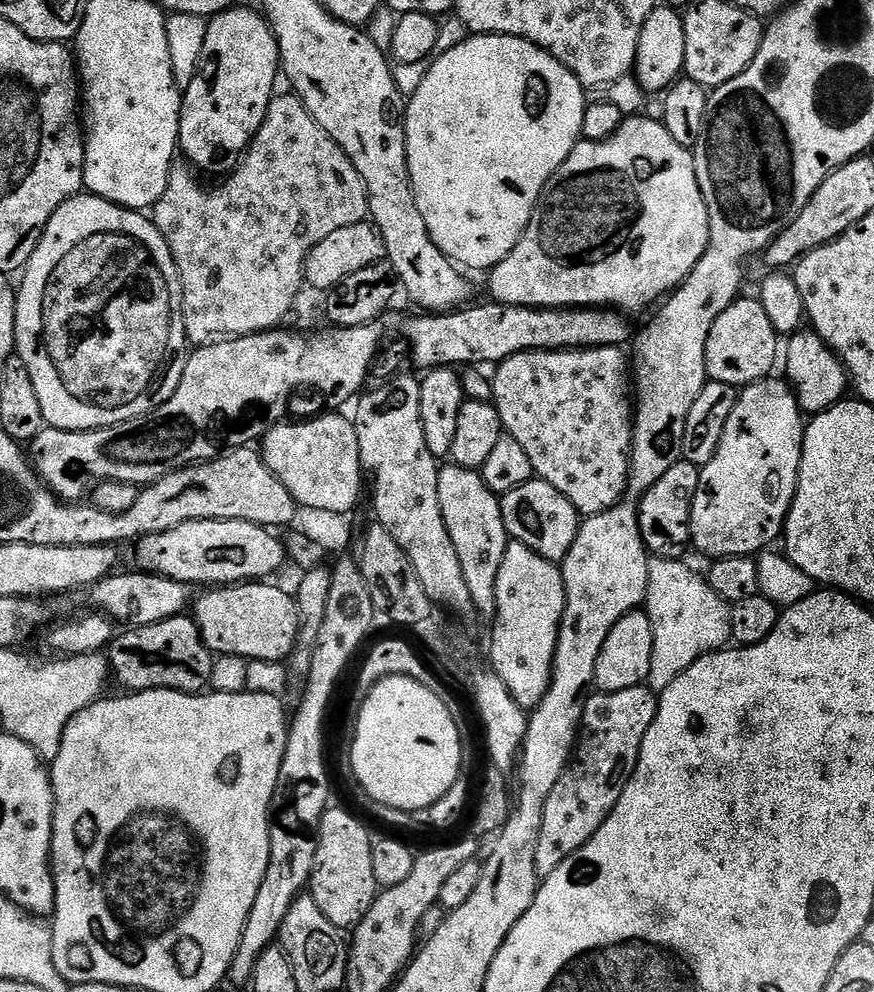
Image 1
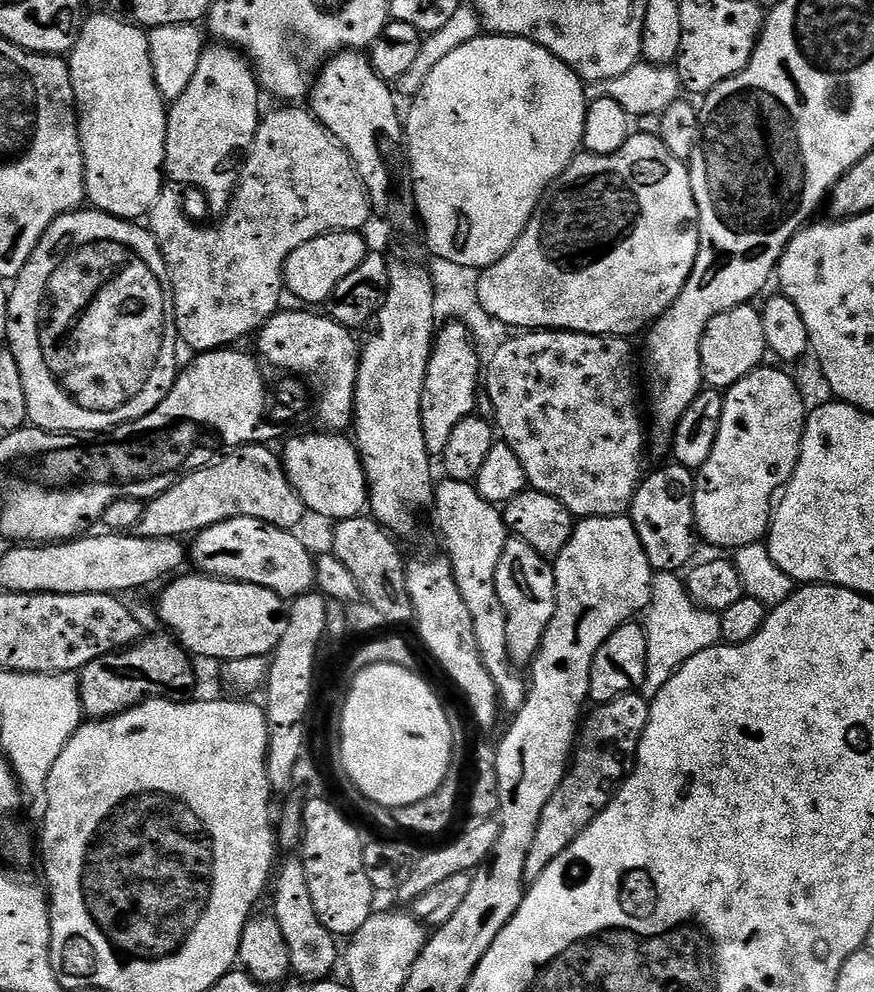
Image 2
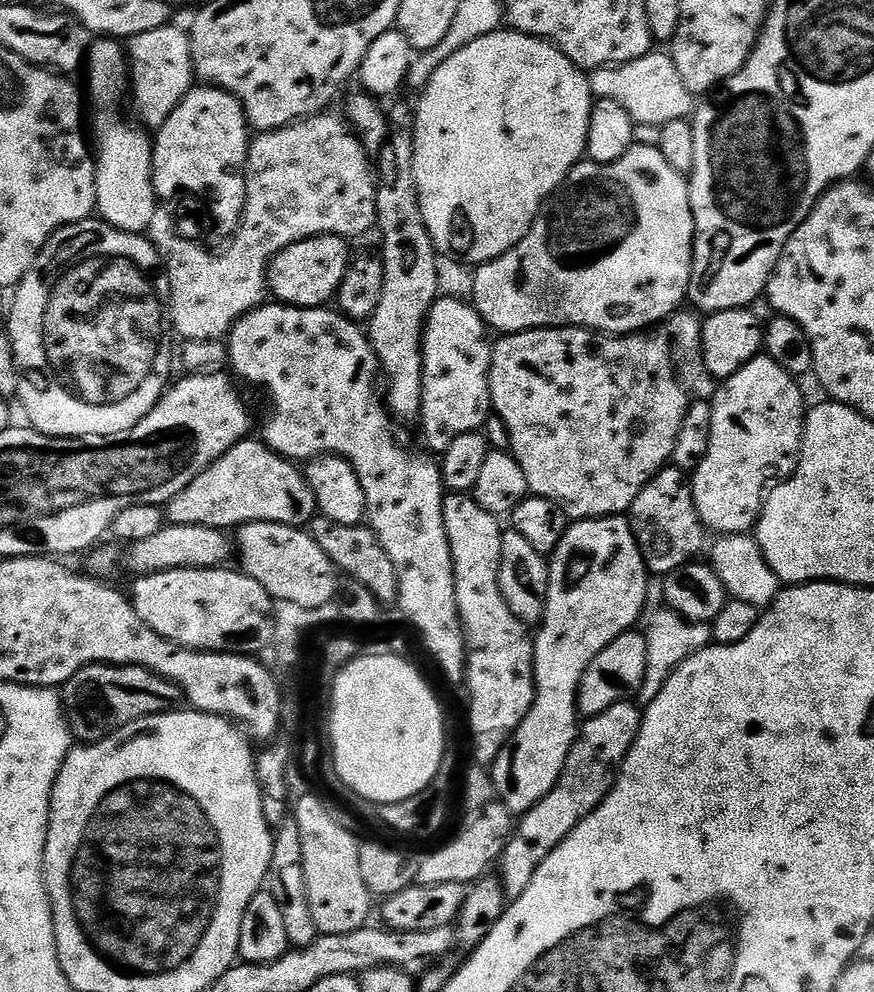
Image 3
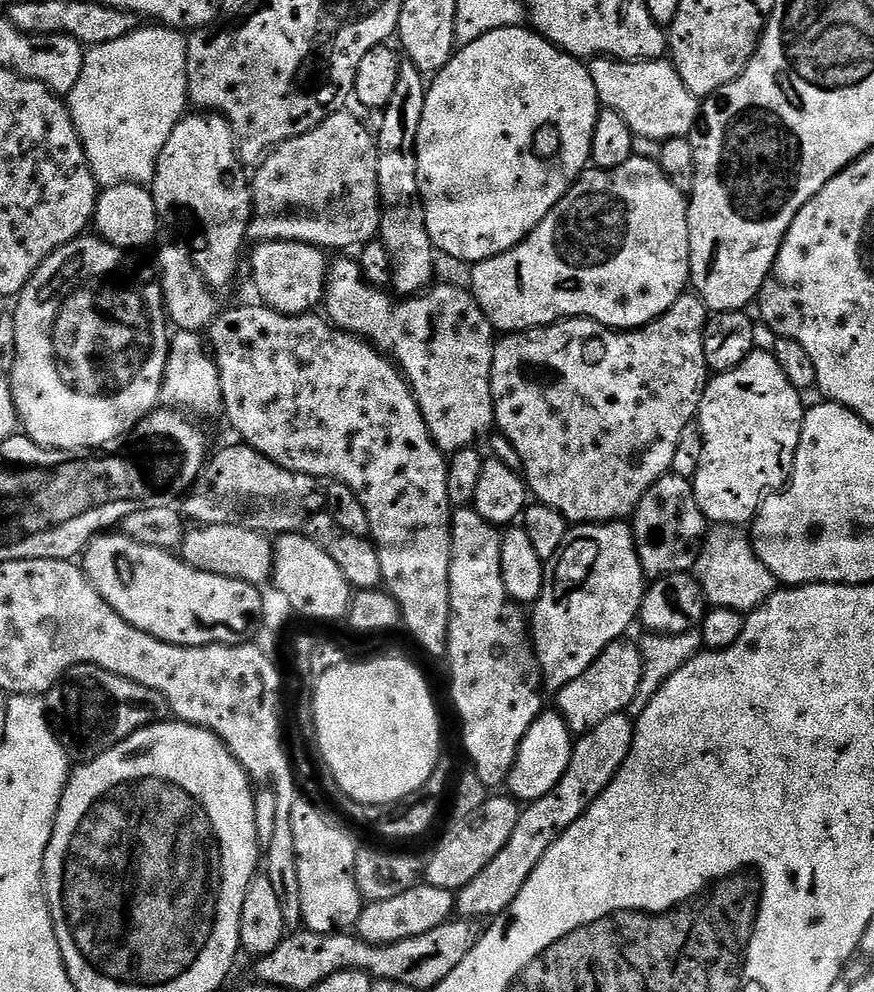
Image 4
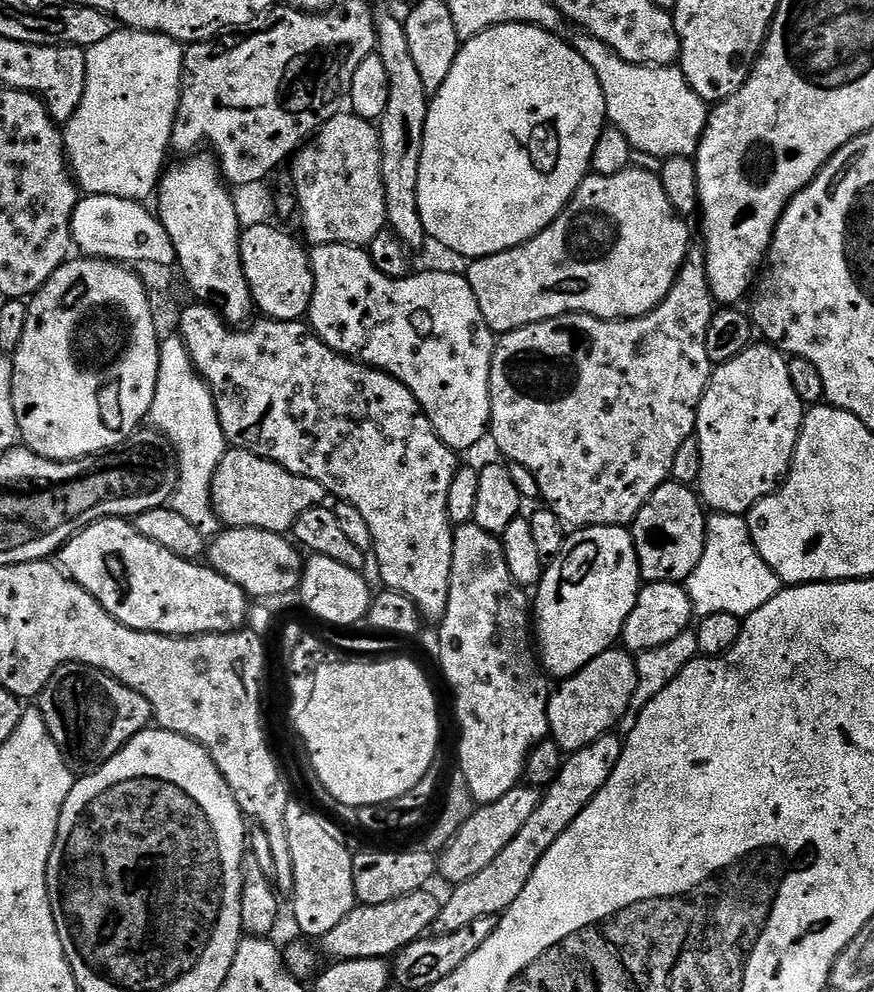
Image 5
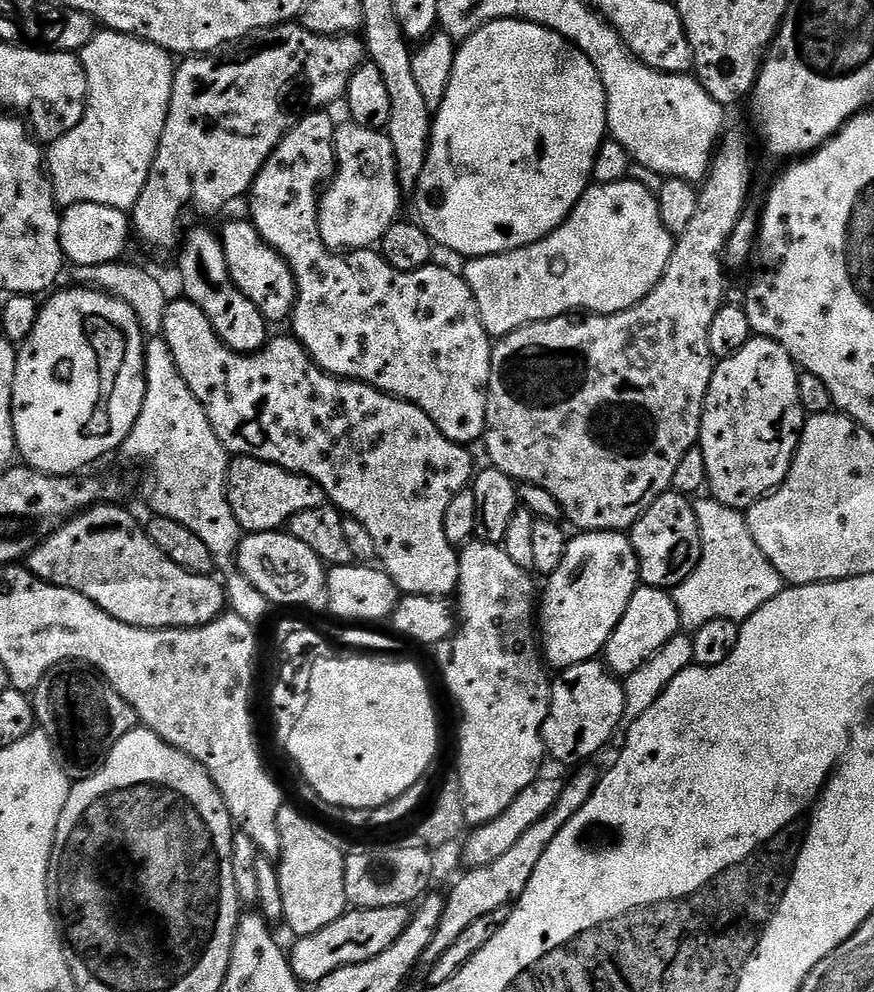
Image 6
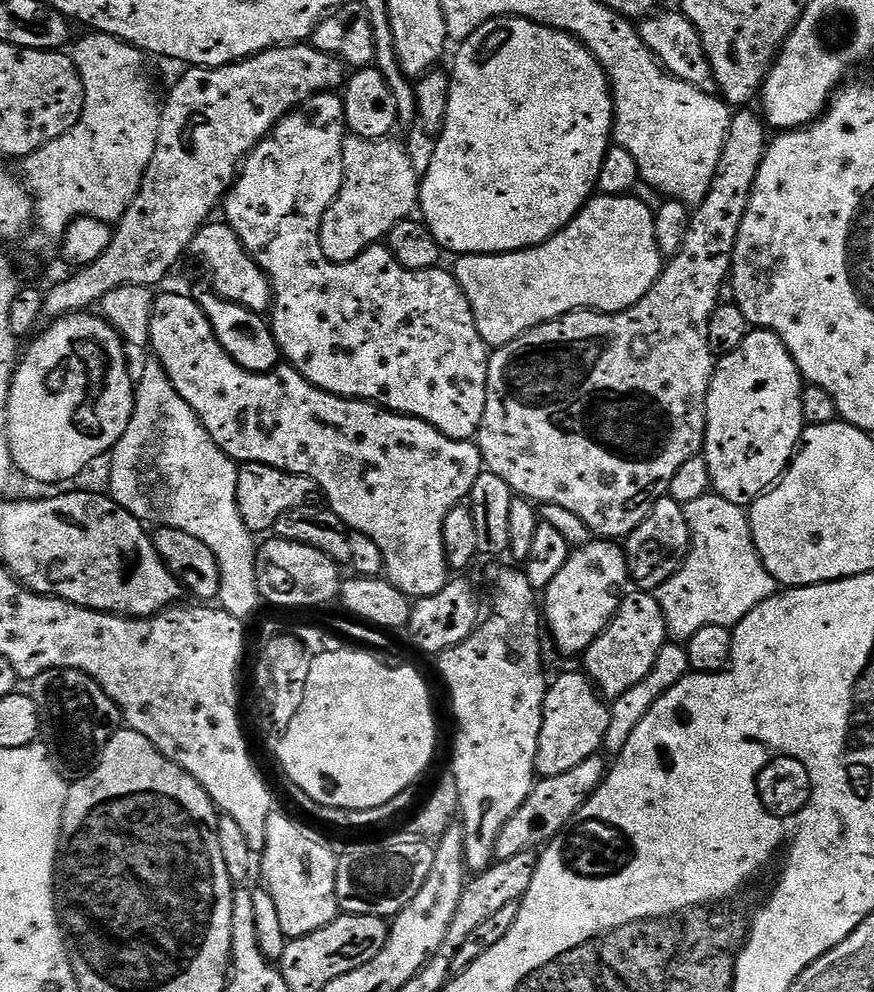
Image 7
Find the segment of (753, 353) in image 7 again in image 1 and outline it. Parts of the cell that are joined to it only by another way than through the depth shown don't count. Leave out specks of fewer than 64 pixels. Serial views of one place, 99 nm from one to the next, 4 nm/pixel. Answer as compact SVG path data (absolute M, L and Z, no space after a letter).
M776 379L759 380L739 389L734 410L726 418L726 430L722 430L722 442L718 442L714 458L700 468L698 490L692 503L691 543L704 556L716 560L727 556L752 558L781 539L784 520L796 493L806 420L795 393L783 379Z

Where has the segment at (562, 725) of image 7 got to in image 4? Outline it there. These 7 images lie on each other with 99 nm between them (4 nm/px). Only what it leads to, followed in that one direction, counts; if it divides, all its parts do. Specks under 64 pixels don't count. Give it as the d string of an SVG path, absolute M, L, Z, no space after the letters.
M628 638L615 640L594 661L582 675L574 678L565 688L559 689L560 705L558 711L568 723L574 734L583 734L594 730L610 714L627 712L634 694L638 694L638 682L642 682L642 654L639 643L631 644Z

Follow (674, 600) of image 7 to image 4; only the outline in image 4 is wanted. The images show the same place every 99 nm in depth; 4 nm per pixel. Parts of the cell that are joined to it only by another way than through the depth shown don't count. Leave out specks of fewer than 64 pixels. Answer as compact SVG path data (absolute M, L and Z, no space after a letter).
M720 526L712 531L707 533L694 569L704 598L712 608L729 608L735 612L751 614L777 591L776 575L756 557L751 539L745 533L743 536L739 527Z

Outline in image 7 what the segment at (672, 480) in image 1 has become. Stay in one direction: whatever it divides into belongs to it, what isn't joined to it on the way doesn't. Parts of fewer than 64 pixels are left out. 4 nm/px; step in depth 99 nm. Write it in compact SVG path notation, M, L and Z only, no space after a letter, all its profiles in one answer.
M668 496L646 514L643 522L626 538L628 575L631 583L640 590L655 590L662 586L680 569L692 545L690 526L686 522L684 505L674 502Z

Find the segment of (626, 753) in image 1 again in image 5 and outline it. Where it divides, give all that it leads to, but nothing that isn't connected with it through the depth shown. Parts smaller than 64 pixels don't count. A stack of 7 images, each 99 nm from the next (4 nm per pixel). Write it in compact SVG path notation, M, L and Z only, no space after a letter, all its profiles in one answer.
M609 734L590 742L582 750L571 753L561 763L560 773L552 779L552 783L543 789L538 810L530 814L530 819L522 830L518 830L518 835L499 852L498 858L490 862L490 866L484 867L474 878L466 882L455 885L451 889L452 893L443 897L438 918L432 924L432 932L437 936L449 936L454 934L454 930L462 930L465 926L470 926L477 918L487 916L499 917L518 899L518 894L526 890L526 882L530 882L530 874L546 858L546 850L570 830L574 818L586 810L588 803L606 786L610 774L614 774L614 766L618 766L618 758L622 758L624 741L619 735Z

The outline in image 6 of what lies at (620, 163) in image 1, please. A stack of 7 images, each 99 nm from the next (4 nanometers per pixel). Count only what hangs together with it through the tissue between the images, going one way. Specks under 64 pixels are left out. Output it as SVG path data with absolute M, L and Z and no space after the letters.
M625 178L609 184L593 183L589 186L574 206L572 213L565 218L564 224L558 226L558 230L551 232L544 240L539 240L518 250L500 252L497 256L478 256L469 259L465 266L463 278L474 294L474 302L478 302L478 314L482 318L482 326L487 330L489 337L503 338L510 335L511 332L517 332L518 329L525 328L527 324L537 324L550 318L558 318L559 316L579 312L584 314L625 312L627 308L633 308L638 302L642 302L642 298L646 298L646 294L650 294L650 290L654 290L654 286L658 286L662 274L666 274L666 262L670 262L673 247L674 238L670 234L670 230L666 230L666 226L662 222L662 214L658 214L656 193L646 190L646 186L634 182L631 178Z

